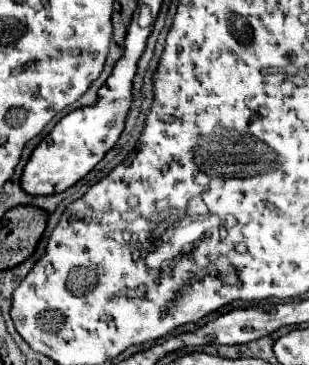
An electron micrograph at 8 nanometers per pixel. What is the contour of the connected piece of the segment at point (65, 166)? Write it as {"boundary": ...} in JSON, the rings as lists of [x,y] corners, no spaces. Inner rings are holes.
{"boundary":[[[132,28],[126,36],[126,50],[124,56],[114,66],[110,78],[106,80],[106,86],[98,90],[98,102],[94,106],[84,106],[78,110],[72,110],[68,116],[64,116],[54,130],[34,148],[28,164],[22,172],[22,188],[28,194],[56,194],[64,192],[70,186],[74,186],[80,178],[84,178],[114,144],[118,142],[124,124],[118,122],[116,128],[110,126],[114,116],[128,114],[130,102],[132,102],[132,82],[138,70],[138,60],[146,50],[150,36],[132,36]]]}

